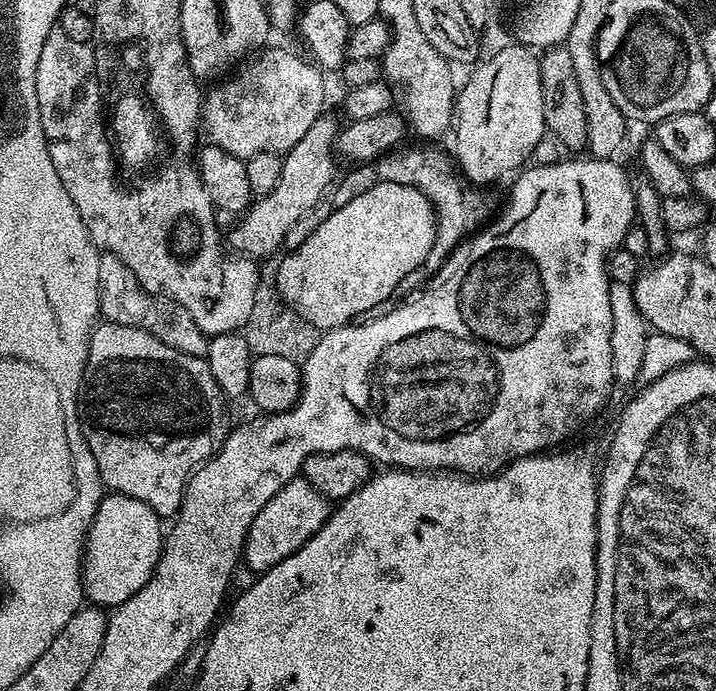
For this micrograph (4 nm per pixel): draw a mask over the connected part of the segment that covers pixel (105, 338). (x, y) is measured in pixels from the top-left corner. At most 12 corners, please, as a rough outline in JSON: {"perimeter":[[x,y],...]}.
{"perimeter":[[100,322],[80,429],[108,492],[175,517],[228,436],[207,359]]}

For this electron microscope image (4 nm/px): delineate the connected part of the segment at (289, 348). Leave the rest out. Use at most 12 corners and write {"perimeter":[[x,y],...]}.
{"perimeter":[[278,262],[260,265],[242,335],[253,355],[304,359],[316,327],[287,308]]}

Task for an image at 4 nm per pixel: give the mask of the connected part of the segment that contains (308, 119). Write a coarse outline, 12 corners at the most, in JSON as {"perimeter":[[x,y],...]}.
{"perimeter":[[265,47],[202,102],[211,143],[283,155],[325,111],[321,69]]}

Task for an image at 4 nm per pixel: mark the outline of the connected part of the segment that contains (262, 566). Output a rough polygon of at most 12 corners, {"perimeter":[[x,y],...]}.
{"perimeter":[[297,478],[258,510],[243,563],[256,574],[327,523],[330,502]]}

